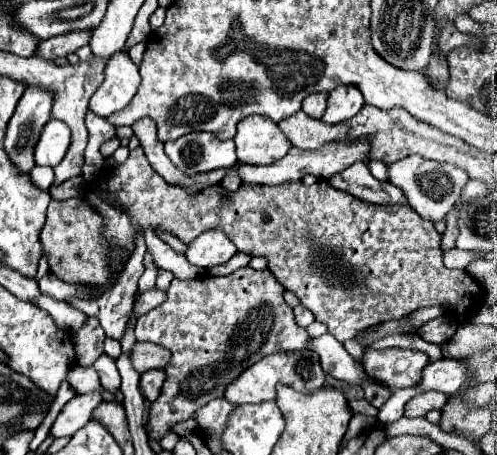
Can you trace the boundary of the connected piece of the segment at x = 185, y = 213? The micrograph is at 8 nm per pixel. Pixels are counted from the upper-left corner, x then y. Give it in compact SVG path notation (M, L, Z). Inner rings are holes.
M141 147L133 149L131 155L129 155L129 159L127 159L123 165L119 165L115 171L105 171L105 173L101 175L101 179L97 181L97 189L111 193L111 195L113 195L121 205L125 205L125 209L127 209L127 211L119 211L117 207L105 205L105 201L101 201L95 193L87 193L87 201L89 201L89 203L101 213L101 217L103 217L103 223L105 223L103 235L105 235L107 241L113 241L113 245L119 245L119 247L131 251L131 249L133 249L133 237L135 237L137 231L143 233L147 227L155 229L155 227L159 227L159 225L161 225L165 231L169 231L169 233L173 233L175 237L179 237L183 243L191 243L191 241L193 241L199 233L203 233L203 231L221 229L221 231L235 243L235 247L237 247L239 251L243 251L243 253L247 253L247 255L261 255L261 257L265 257L265 259L269 261L269 271L277 277L277 281L279 281L285 289L293 291L293 293L301 299L301 305L305 305L305 307L315 315L317 321L325 323L325 325L329 327L329 333L331 333L337 341L341 341L341 343L345 343L347 339L353 339L357 333L361 333L361 331L367 329L367 327L385 323L385 321L389 321L389 319L401 319L401 317L407 315L409 311L415 311L415 309L421 309L421 307L433 307L433 305L443 305L443 303L447 303L447 305L453 309L453 315L455 315L455 317L463 317L463 315L467 313L467 309L469 309L469 315L473 315L473 313L481 307L481 287L477 285L477 281L475 281L467 271L461 271L461 269L447 269L447 267L443 265L443 253L441 253L441 249L439 249L441 235L435 231L433 225L429 225L425 219L417 217L417 213L413 213L413 209L411 209L409 205L375 205L375 203L367 203L367 201L349 197L349 193L339 193L337 189L333 189L331 185L327 185L327 180L318 180L315 185L310 186L303 185L301 181L297 181L297 183L293 181L293 183L285 183L285 185L277 185L277 187L257 185L257 187L249 187L249 189L245 189L245 185L243 185L243 187L237 189L237 193L229 193L229 191L223 189L221 185L211 185L209 189L203 189L203 191L197 193L197 195L189 195L189 193L185 193L183 189L177 189L177 185L169 185L159 173L155 173L155 171L151 169L147 157L143 155L143 149L141 149Z

